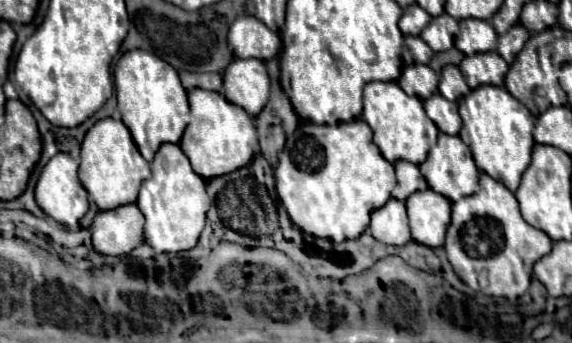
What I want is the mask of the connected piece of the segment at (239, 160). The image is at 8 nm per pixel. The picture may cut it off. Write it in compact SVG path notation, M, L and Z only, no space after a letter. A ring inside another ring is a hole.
M195 88L189 92L189 106L191 106L191 120L189 126L185 128L179 146L191 160L193 170L201 178L209 180L235 172L245 164L249 164L253 156L259 152L253 118L243 108L237 108L237 104L229 104L229 100L225 100L223 94Z

